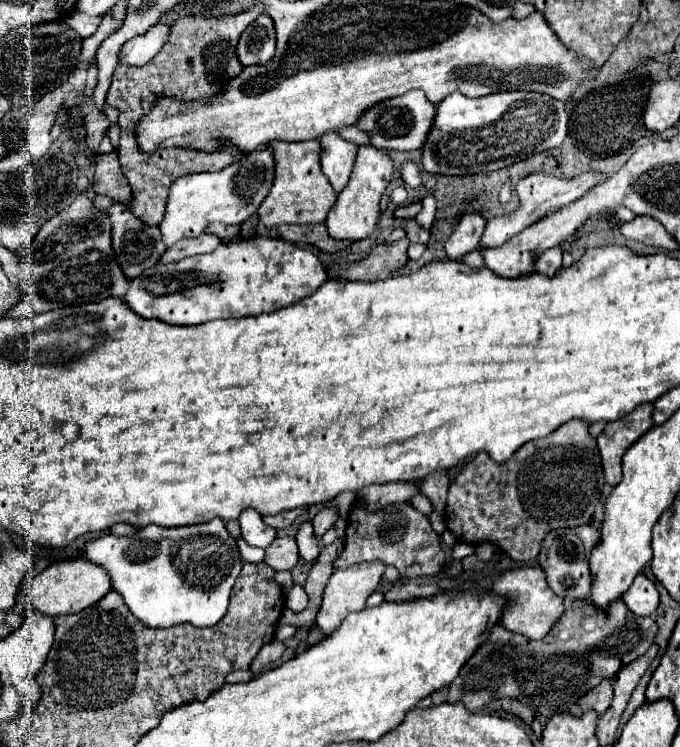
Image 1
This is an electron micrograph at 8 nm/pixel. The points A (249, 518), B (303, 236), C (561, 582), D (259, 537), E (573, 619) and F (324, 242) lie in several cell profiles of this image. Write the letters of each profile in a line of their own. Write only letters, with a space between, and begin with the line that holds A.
A D
B F
C
E

